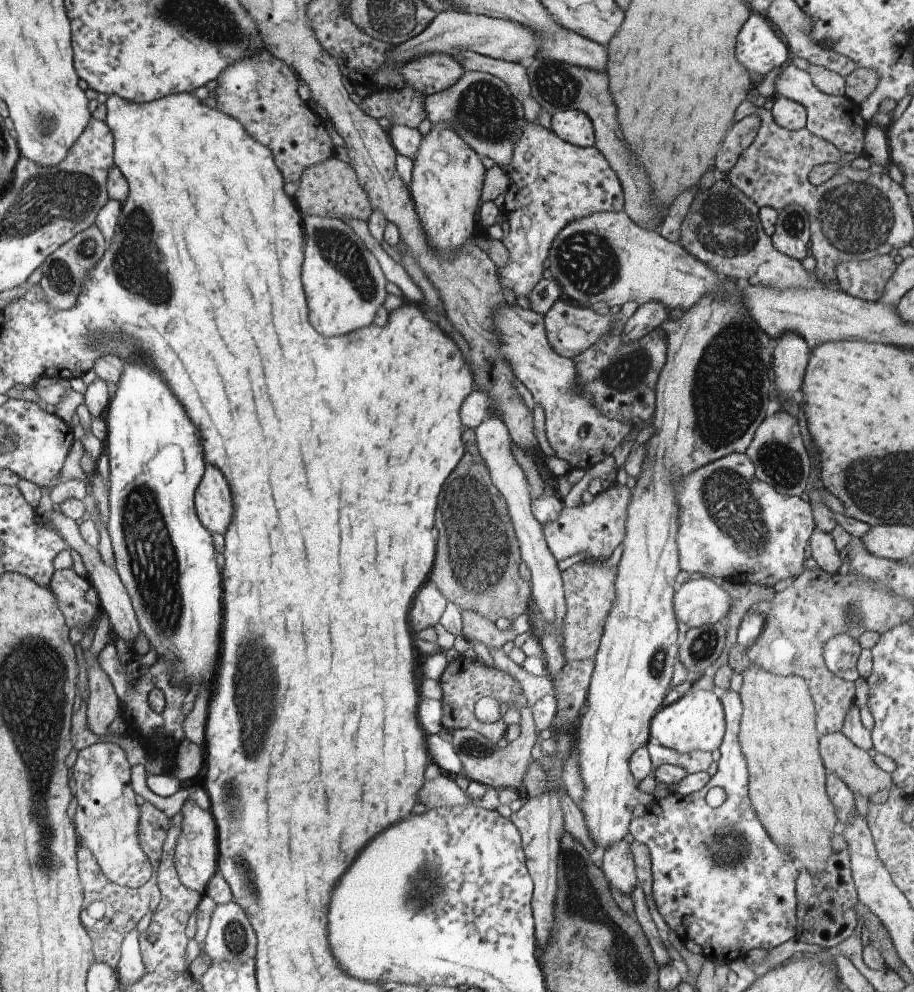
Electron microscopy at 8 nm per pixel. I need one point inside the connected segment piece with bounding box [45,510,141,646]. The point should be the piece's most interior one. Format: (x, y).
(113, 598)

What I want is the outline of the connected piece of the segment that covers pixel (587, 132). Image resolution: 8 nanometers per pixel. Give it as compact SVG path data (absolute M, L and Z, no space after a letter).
M578 109L559 110L552 114L551 127L562 140L579 147L595 144L595 130L590 117Z

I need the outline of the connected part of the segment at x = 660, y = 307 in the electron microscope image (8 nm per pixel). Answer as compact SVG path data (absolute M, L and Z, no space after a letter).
M650 301L639 305L632 317L626 319L621 334L626 344L632 344L649 335L669 319L668 308L662 301Z

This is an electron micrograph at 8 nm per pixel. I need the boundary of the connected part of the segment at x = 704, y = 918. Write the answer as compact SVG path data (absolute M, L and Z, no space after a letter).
M724 689L719 698L725 714L725 735L720 743L721 759L718 770L709 780L709 786L718 786L726 792L725 803L718 808L710 807L704 800L709 786L698 792L681 797L670 793L666 798L652 803L644 816L632 819L629 832L636 842L649 848L651 858L651 896L666 924L680 940L692 940L702 948L702 954L710 961L733 961L744 958L751 950L770 951L775 946L797 937L796 881L799 865L792 854L782 850L766 832L753 809L749 797L749 780L746 762L739 745L739 724L742 714L740 695L733 689Z

